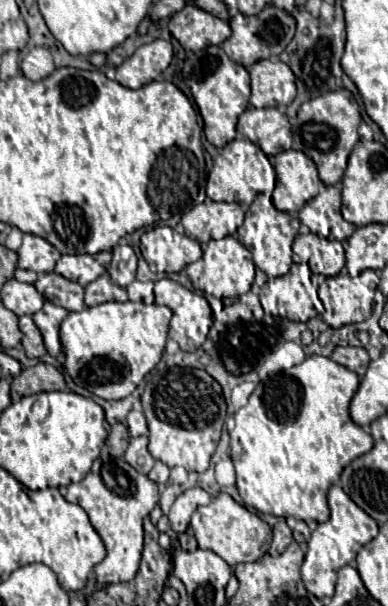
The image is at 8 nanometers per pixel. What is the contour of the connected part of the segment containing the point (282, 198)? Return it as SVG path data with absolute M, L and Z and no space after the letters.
M280 151L274 157L276 189L272 203L278 211L298 213L308 199L325 187L318 176L316 165L302 151Z

